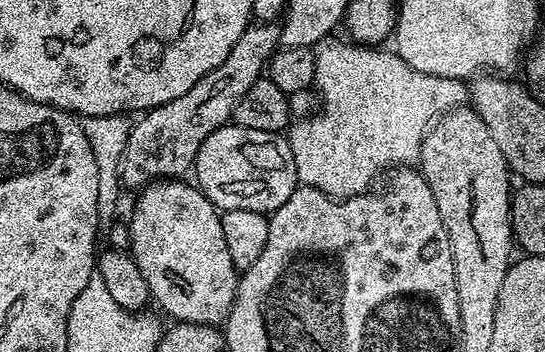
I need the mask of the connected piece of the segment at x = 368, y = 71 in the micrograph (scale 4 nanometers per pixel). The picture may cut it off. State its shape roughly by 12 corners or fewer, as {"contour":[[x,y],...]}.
{"contour":[[323,40],[320,109],[288,137],[299,183],[340,199],[417,163],[463,79]]}

